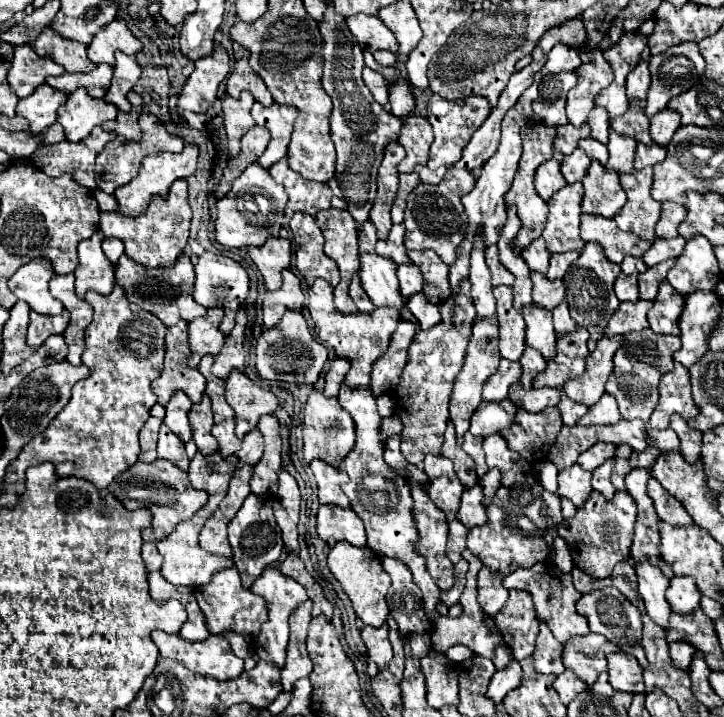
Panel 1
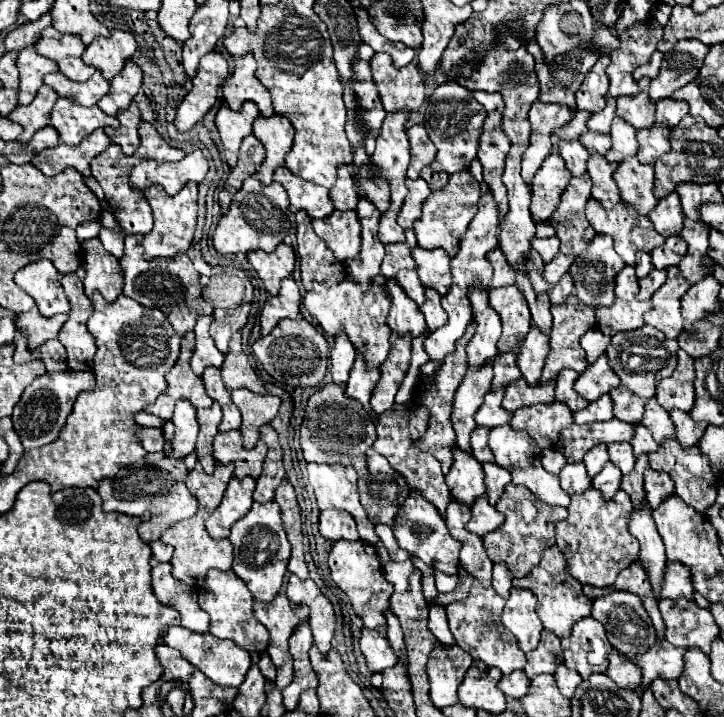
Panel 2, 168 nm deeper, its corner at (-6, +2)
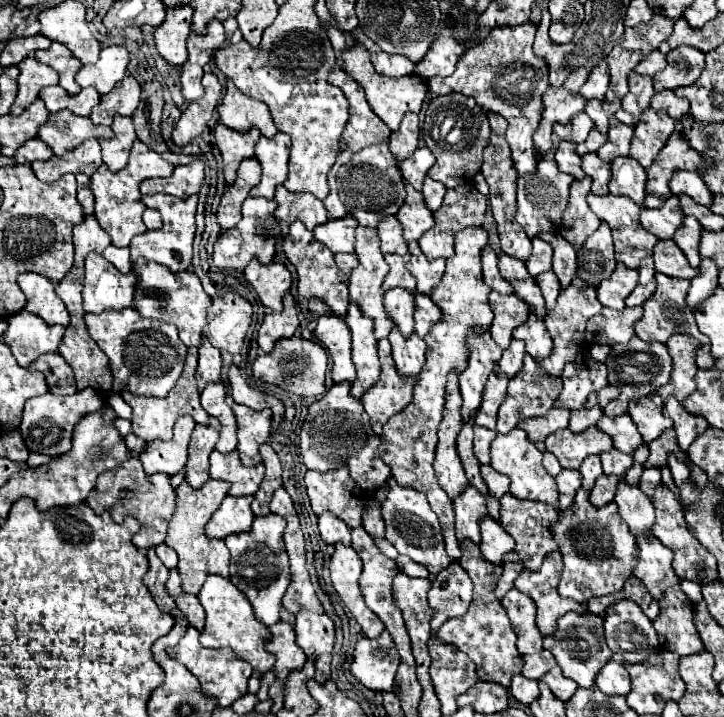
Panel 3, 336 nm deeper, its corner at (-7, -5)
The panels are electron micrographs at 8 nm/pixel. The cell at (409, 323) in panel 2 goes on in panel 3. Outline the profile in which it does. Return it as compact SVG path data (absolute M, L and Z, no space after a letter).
M392 329L390 335L390 345L392 345L392 357L394 357L394 365L398 369L398 373L402 375L402 379L414 379L418 381L418 375L424 367L424 353L426 353L426 343L424 339L420 339L416 333L410 335L410 339L404 339L400 335L400 331Z

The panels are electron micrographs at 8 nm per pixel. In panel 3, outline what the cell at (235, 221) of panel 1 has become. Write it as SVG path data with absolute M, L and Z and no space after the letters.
M248 197L242 203L242 221L234 229L228 229L228 231L220 233L218 241L214 243L212 261L220 271L228 271L228 269L242 271L254 257L262 265L268 265L272 261L274 247L282 239L280 223L272 217L274 207L276 207L276 201L268 201L268 199L262 199L262 197Z

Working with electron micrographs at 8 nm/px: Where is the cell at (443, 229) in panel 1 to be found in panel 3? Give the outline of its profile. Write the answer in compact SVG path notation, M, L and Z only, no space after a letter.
M458 185L454 189L448 189L442 207L434 213L436 225L430 231L426 231L418 241L422 253L428 259L438 259L438 257L448 259L448 257L452 257L454 255L454 245L452 245L454 243L454 233L458 233L466 227L482 227L486 205L488 205L488 199L474 185Z

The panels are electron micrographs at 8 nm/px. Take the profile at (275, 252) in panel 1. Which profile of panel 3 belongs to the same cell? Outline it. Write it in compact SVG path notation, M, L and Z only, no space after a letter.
M250 261L244 269L244 279L264 307L278 313L282 311L282 297L292 285L290 271L282 263L260 265L258 261Z

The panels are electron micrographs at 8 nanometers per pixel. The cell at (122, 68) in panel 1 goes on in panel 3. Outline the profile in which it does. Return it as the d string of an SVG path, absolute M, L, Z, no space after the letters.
M128 75L118 83L118 87L114 87L114 91L106 93L100 99L90 119L94 125L112 125L112 117L116 113L130 117L136 111L138 103L140 103L140 85L132 75Z

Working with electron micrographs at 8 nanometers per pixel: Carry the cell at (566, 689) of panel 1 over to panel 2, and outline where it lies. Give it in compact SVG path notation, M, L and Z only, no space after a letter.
M559 664L557 672L555 672L553 676L555 676L555 680L557 680L557 686L559 686L561 694L567 696L567 698L573 698L575 688L581 684L581 676L577 676L577 672L565 668L565 664Z

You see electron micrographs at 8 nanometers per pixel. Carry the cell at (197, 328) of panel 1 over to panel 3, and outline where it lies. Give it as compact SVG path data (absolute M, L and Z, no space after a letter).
M204 339L198 353L200 353L200 359L198 359L196 377L206 381L206 383L218 381L220 379L220 369L222 369L220 351L216 347L210 347L210 343L206 343L206 339Z

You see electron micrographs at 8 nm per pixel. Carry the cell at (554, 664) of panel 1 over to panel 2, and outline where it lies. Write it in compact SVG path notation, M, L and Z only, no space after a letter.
M541 632L539 646L527 654L527 666L523 668L529 678L537 674L553 674L557 664L561 664L561 640L553 636L553 632Z

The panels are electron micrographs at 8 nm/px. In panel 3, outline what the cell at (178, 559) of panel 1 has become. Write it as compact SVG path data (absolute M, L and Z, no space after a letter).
M208 481L200 489L188 487L188 483L180 483L176 489L176 499L178 499L178 509L174 511L166 535L166 545L170 545L180 561L178 561L178 571L182 577L182 589L186 593L198 593L202 589L202 583L206 581L208 575L222 575L229 577L230 552L224 540L208 539L204 533L206 523L210 521L210 515L218 509L222 499L228 495L228 483L220 481Z

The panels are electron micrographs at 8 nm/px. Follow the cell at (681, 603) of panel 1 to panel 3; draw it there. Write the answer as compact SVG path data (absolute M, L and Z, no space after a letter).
M638 535L636 541L640 547L640 559L632 575L648 587L654 599L660 599L666 587L678 585L678 575L672 569L674 553L652 535Z

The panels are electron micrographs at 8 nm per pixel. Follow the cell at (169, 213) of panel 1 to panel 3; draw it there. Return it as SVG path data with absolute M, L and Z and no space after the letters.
M160 193L160 195L146 195L146 197L142 197L142 201L146 207L152 207L152 209L162 213L164 225L158 231L146 231L142 235L136 235L130 241L132 261L136 261L138 257L144 257L144 259L150 259L150 261L156 261L160 265L170 267L172 273L188 271L188 267L192 263L192 241L194 241L194 231L196 231L194 215L196 215L198 197L194 195L188 199L174 199L170 195Z

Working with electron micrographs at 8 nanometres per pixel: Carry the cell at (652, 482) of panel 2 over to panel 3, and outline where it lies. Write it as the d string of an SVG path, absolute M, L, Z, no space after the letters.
M644 469L638 487L640 487L648 497L652 497L652 495L654 495L654 487L656 487L658 483L660 483L660 469Z

